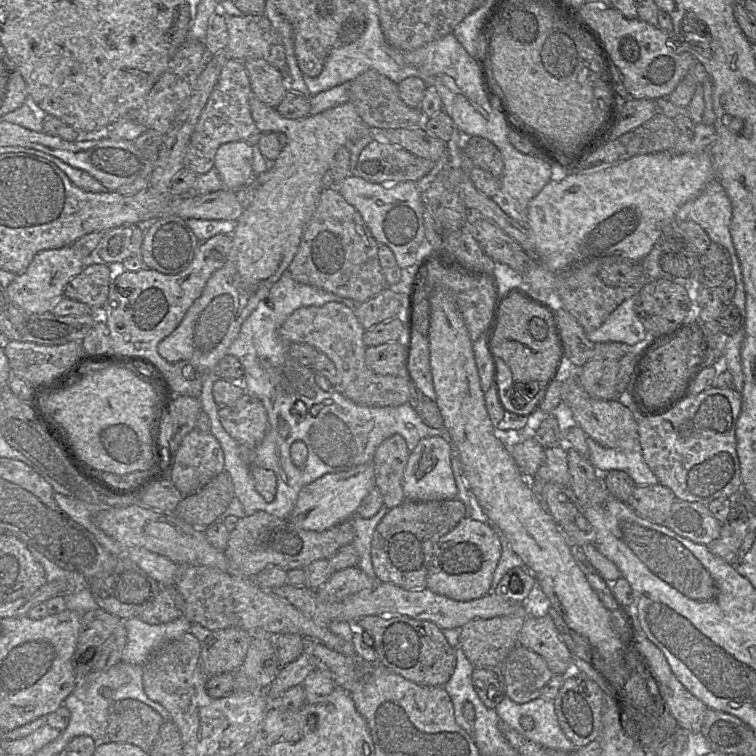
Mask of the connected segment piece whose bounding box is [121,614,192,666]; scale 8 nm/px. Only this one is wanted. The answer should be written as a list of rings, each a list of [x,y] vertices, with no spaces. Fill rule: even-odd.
[[[182,614],[162,624],[148,624],[140,617],[133,617],[124,620],[123,625],[127,631],[127,643],[121,661],[143,666],[160,646],[189,632],[192,623]]]

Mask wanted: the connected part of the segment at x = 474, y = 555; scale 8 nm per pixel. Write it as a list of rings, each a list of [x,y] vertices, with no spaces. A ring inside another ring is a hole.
[[[465,516],[435,544],[427,567],[426,588],[458,601],[478,599],[491,592],[493,574],[501,555],[501,543],[488,524]]]

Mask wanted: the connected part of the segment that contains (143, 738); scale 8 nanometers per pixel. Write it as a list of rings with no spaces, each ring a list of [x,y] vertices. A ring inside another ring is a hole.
[[[133,699],[113,703],[109,708],[107,739],[130,743],[150,753],[163,718],[148,705]]]

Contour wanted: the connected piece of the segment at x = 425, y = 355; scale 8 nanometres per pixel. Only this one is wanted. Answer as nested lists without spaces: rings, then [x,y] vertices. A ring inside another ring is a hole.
[[[412,325],[411,345],[407,362],[407,376],[419,390],[436,402],[436,393],[430,368],[429,342]]]

